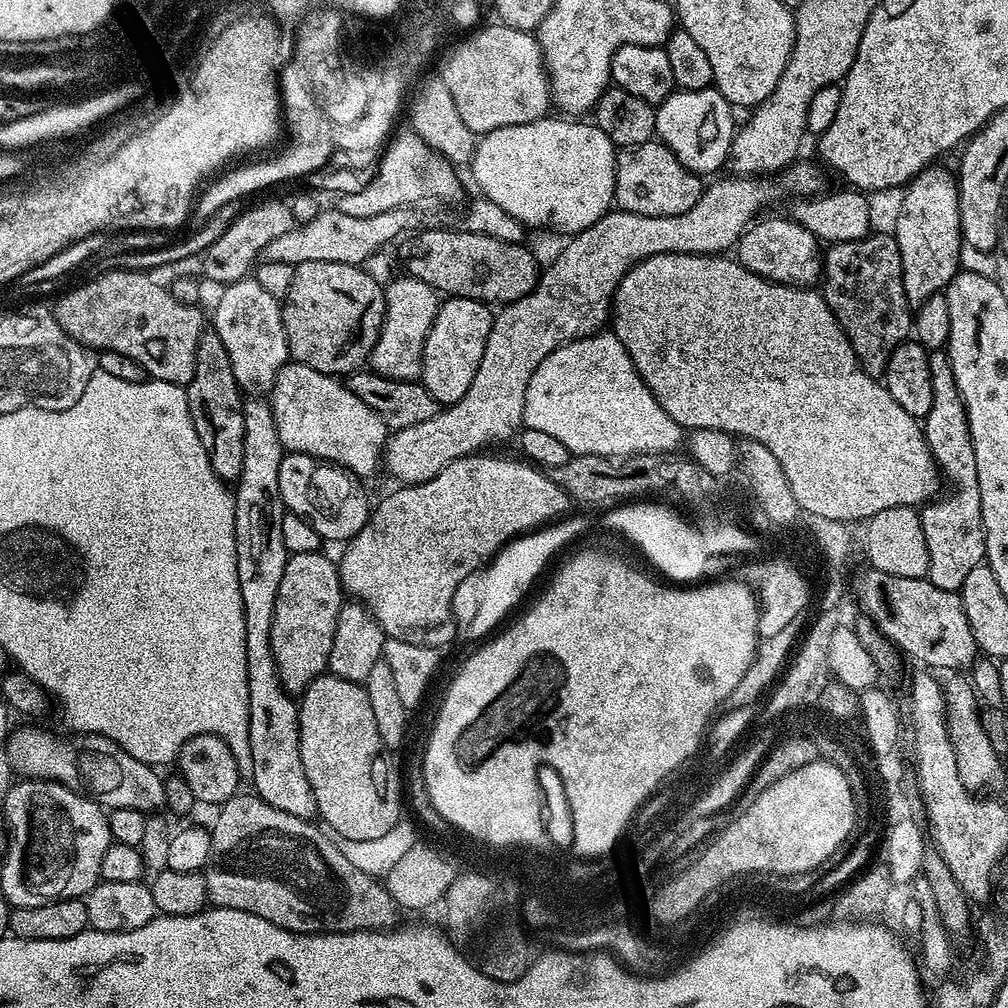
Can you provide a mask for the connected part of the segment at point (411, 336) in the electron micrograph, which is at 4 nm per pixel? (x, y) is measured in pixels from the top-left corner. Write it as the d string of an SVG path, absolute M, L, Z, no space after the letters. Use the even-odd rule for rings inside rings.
M400 274L384 288L384 321L380 327L378 338L372 347L370 357L371 371L379 376L395 380L420 380L420 367L426 334L430 334L430 326L440 309L442 300L435 288L426 286L418 278Z

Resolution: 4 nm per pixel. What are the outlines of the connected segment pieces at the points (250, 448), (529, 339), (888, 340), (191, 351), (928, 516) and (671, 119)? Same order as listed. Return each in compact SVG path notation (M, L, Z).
M252 394L245 399L244 417L242 418L242 470L240 479L235 481L234 495L236 497L236 509L234 510L234 526L236 527L236 561L238 562L238 590L242 590L242 610L246 618L246 682L248 683L248 705L250 706L250 758L252 770L250 779L254 787L255 795L266 801L274 810L286 810L286 814L294 814L303 820L312 820L317 815L314 794L311 792L310 781L306 778L305 767L302 766L302 750L300 749L300 709L293 693L287 692L278 678L278 670L274 662L274 654L270 650L270 626L274 620L274 602L278 598L278 586L282 582L282 574L286 570L286 562L290 553L286 546L282 546L282 518L285 514L284 503L278 490L278 470L282 466L286 450L278 438L278 428L272 417L272 406L267 399L259 400L259 395Z
M735 174L729 180L713 179L705 187L704 193L686 210L686 214L667 216L666 218L650 218L646 214L630 214L619 210L610 210L594 226L575 233L572 240L552 260L548 269L539 273L536 285L522 298L514 303L501 307L492 317L490 338L486 338L486 350L482 354L482 362L478 362L478 374L474 374L474 382L470 382L470 390L458 398L458 402L438 410L434 418L426 422L418 422L418 426L406 426L395 429L389 435L382 453L383 471L388 471L401 485L421 484L438 470L450 466L463 456L477 455L481 450L488 450L491 444L500 444L521 431L526 406L526 386L530 386L530 378L534 370L547 356L554 354L564 344L594 336L609 323L612 310L612 296L616 292L618 282L632 267L654 254L694 254L695 256L714 256L727 253L728 247L735 245L746 229L761 215L760 207L772 196L772 188L764 178L745 178Z
M875 232L860 240L833 244L823 253L822 295L848 335L862 370L880 378L890 354L909 339L914 328L914 312L906 298L896 237Z
M111 270L112 272L104 272L97 280L92 280L89 284L80 284L73 292L68 292L54 307L54 315L57 322L60 324L62 330L74 339L85 349L93 350L97 353L102 352L117 352L118 354L126 354L126 358L134 358L134 362L138 362L144 367L145 373L151 379L161 380L162 382L170 382L171 384L178 384L187 386L194 378L194 368L196 366L196 355L198 354L198 342L202 338L202 334L206 330L204 324L204 316L200 313L201 309L194 305L182 305L177 299L173 297L169 289L164 284L160 285L158 281L151 280L151 275L145 274L140 270Z
M932 350L928 353L930 362L930 387L934 398L930 414L922 417L924 441L932 452L936 467L952 489L948 496L937 495L919 509L922 534L926 534L926 554L930 554L926 579L942 590L959 592L966 574L974 566L985 563L986 542L982 522L982 498L978 490L978 470L974 462L974 446L968 429L964 399L954 382L954 370L950 366L947 351Z
M711 86L700 90L674 90L656 109L655 139L666 144L668 149L690 170L701 178L711 177L720 167L729 163L732 154L732 139L738 131L737 113L733 105L717 88Z

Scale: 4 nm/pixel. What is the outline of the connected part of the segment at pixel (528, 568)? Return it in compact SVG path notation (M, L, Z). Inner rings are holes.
M584 514L572 515L508 541L488 564L474 574L468 575L459 584L452 599L452 616L455 618L459 641L476 639L479 641L487 637L494 630L492 628L523 598L548 562L566 544L572 543L591 530L590 517Z

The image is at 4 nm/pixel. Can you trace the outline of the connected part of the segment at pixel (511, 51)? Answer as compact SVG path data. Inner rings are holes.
M499 22L483 28L461 39L465 40L449 54L442 71L462 122L472 132L483 134L502 126L545 119L552 104L552 89L548 86L548 69L544 67L539 39L531 32L514 30Z

